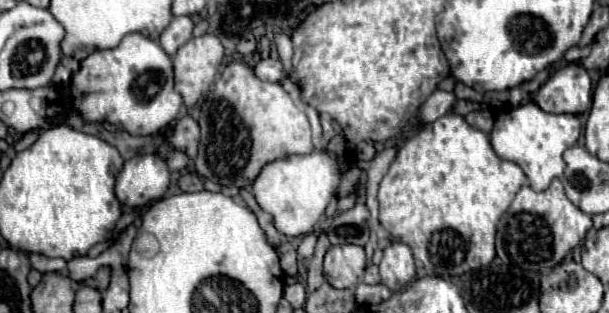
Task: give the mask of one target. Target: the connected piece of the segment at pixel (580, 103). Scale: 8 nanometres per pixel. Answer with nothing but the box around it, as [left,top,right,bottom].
[536,64,591,114]

